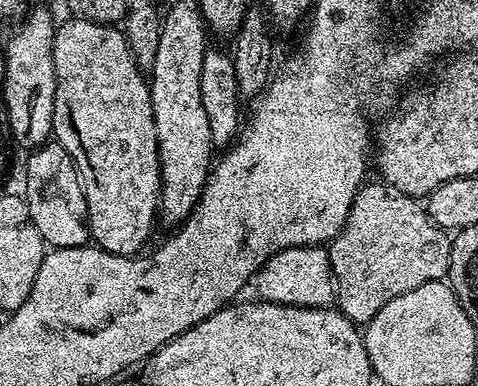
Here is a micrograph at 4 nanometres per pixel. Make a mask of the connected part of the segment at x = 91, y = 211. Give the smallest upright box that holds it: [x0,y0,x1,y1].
[53,17,162,256]

